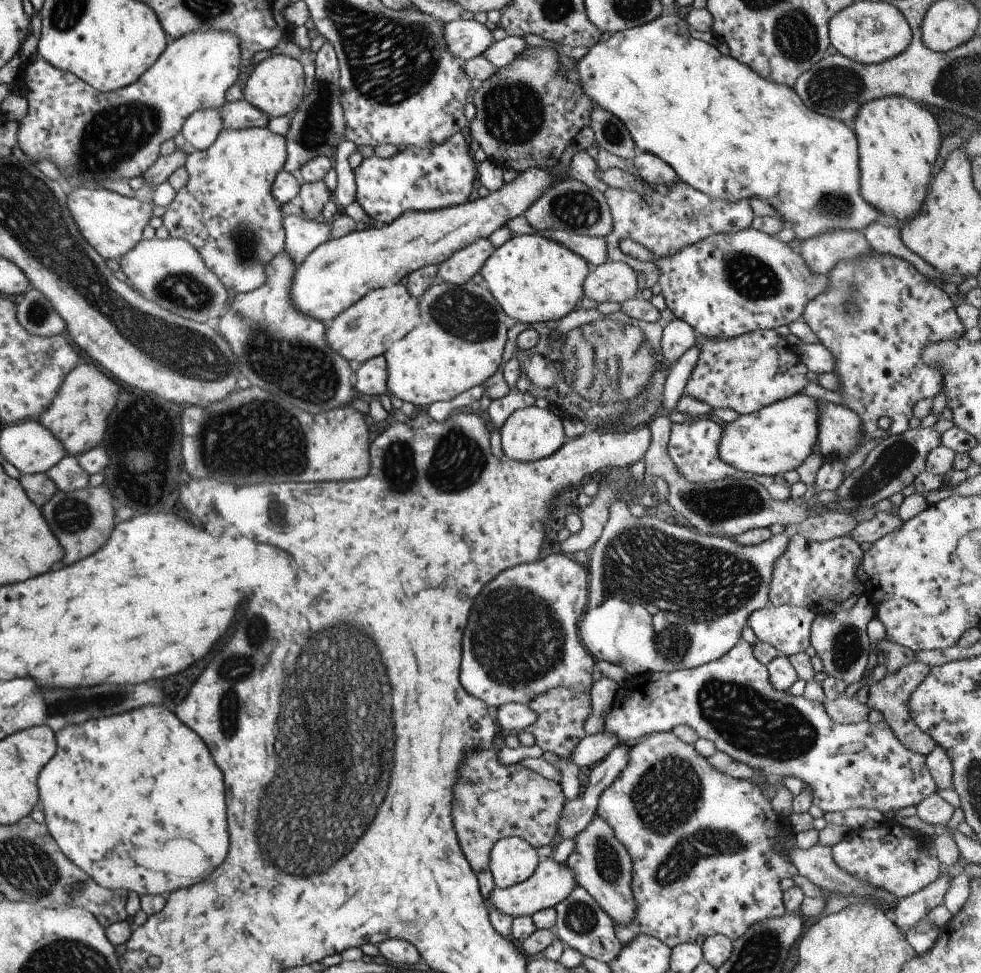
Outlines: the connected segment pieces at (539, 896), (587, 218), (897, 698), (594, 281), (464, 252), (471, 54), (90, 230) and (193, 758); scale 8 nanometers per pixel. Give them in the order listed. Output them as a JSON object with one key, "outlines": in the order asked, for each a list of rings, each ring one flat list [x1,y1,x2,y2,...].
{"outlines":[[[548,857,538,863,536,870,530,878,524,882,512,885,508,888,494,887,489,894,489,904,502,914,514,917,529,916,542,909,552,908,556,903,564,900,572,889,578,885,574,873,565,862,559,864]],[[574,177,562,179,552,185,523,215,528,224,540,233,568,231,577,235,605,237,613,229,613,216,605,194]],[[915,660,904,668,898,669,898,672,894,674,886,674,883,680,870,685,869,697,865,703,870,710,880,711,884,715,886,724,893,730,896,738,900,740,904,747,923,755,932,752,932,749,937,743,927,732,924,732,912,718,909,711,909,700,911,694,919,687,919,684,924,678,926,678,931,668,932,666]],[[608,261,591,268,583,284,585,296,596,302,624,302,638,292,637,272,625,262]],[[480,239,456,251,439,264,438,281,461,285,480,272,486,259,494,252,489,239]],[[474,19,447,22,443,35,449,51,465,61,479,57,496,42,492,31]],[[81,186,66,192,68,210,86,242,105,260,122,258,142,240,142,231,153,217,154,203,122,196,104,187]],[[146,706,140,710,132,710,120,716,102,718,102,720,90,720,82,726,68,726,56,733,57,751,40,771,37,785,39,788,39,808,45,814,45,823,49,833,53,836,60,850,88,876,91,876,98,885,110,890,124,889,128,892,136,892,142,895,170,894,178,888,190,888,192,884,206,880,228,854,228,822,226,822,226,786,224,776,220,768,216,766,210,750,200,740,196,732,192,732,188,726,184,726,168,708,158,706]]]}

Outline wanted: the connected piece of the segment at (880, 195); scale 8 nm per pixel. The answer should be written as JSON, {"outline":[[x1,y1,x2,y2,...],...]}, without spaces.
{"outline":[[892,95,861,104,853,131,857,136,864,200,880,212,908,222,923,207,940,162,938,150,943,139,936,118,920,103]]}

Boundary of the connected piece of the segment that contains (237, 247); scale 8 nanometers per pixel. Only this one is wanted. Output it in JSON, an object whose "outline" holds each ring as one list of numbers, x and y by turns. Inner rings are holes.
{"outline":[[252,127,242,130,222,129,218,138,216,138,210,148,201,151,190,150,187,156,184,167,189,174,189,179,187,180,187,183,177,191,171,204,167,206,166,213,162,217,163,225,168,229,170,237,187,240,196,247,197,252,200,253,206,266,221,280,221,283,227,288,227,292,229,291,229,288,234,288,236,294,245,293,263,285,266,282,265,266,268,263,271,263,271,258,274,255,278,255,279,252,285,250,285,232,282,226,282,214,280,213,279,208,280,204,272,196,271,186,276,175,283,169,286,159,287,140,285,139,285,136,271,132,268,127]]}

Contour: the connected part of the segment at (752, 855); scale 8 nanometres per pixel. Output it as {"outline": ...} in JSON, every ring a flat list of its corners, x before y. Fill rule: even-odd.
{"outline":[[673,731,654,733,643,737,631,748,627,767,615,778,614,782,606,787,600,795,597,804,597,815,601,816,612,828,616,838,626,847,632,857,631,889,637,904,635,917,628,923,616,923,615,935,618,940,627,945,638,935,652,935,671,949,682,943,694,943,698,936,709,937,712,935,727,936,732,942,739,939,752,925,764,922,770,917,781,917,787,913,783,903,784,892,780,889,783,878,792,878,799,874,799,870,789,861,782,849,775,849,779,839,785,839,789,848,798,848,796,834,790,828,789,817,774,811,770,805,773,789,762,781,751,779,737,779,729,774,716,770,710,761,695,749,693,744,682,742]]}

